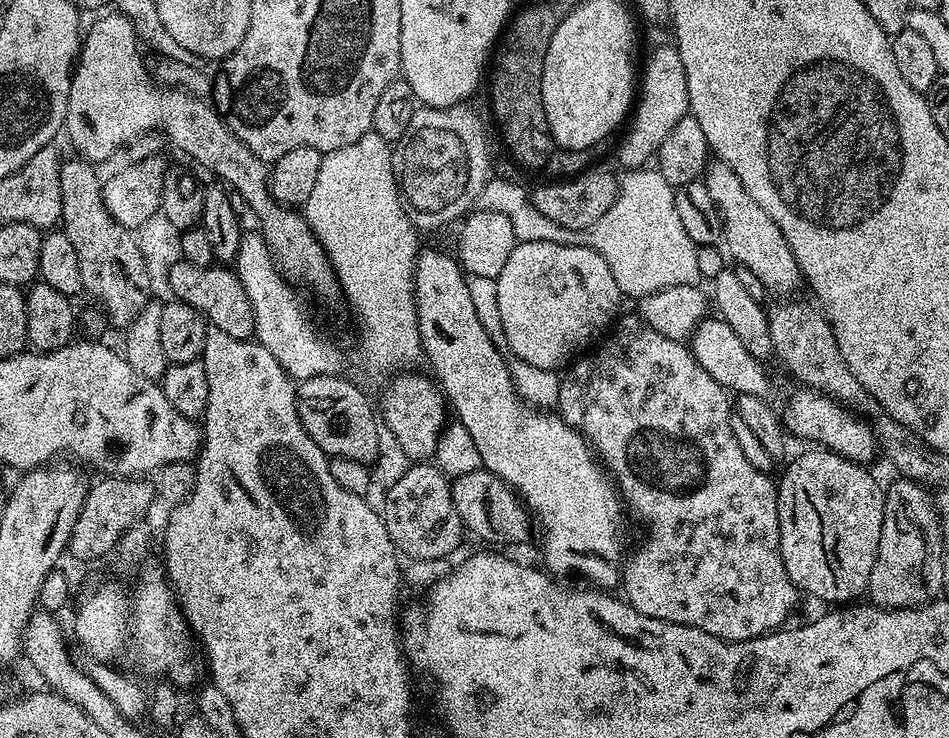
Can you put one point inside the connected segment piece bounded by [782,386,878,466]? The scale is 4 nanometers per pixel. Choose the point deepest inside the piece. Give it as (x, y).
(811, 415)

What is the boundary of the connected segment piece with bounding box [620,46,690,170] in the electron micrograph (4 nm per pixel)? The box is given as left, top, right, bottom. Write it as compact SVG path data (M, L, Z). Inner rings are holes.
M674 46L656 48L644 64L644 77L638 80L638 95L627 121L628 133L620 144L620 164L624 170L645 167L648 160L659 153L666 134L678 126L681 118L689 115L686 70L682 70L682 58ZM632 120L632 121L631 121Z

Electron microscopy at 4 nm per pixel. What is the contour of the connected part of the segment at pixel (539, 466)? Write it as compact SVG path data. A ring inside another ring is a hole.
M425 247L416 258L416 313L418 314L418 328L420 330L420 347L422 349L423 359L428 360L432 367L431 375L441 392L450 401L450 408L456 411L455 419L466 430L470 430L470 438L474 438L474 446L478 446L480 463L487 471L494 473L498 478L502 478L508 485L515 488L516 495L524 501L524 507L534 517L538 525L538 532L544 535L544 561L543 567L551 575L557 578L568 578L564 576L585 576L589 585L595 586L601 590L612 590L621 583L622 565L626 559L624 552L624 532L620 527L624 524L625 513L622 511L622 501L620 493L616 491L616 486L612 482L611 475L606 471L603 464L600 463L593 447L585 440L581 432L577 432L567 422L559 416L548 410L537 410L524 403L517 394L516 388L512 384L512 375L508 369L508 360L505 353L494 342L490 342L490 334L482 330L482 322L478 322L478 314L474 310L474 301L470 298L470 286L466 279L466 273L460 266L460 261L455 255L447 256L444 252L435 252L434 249Z

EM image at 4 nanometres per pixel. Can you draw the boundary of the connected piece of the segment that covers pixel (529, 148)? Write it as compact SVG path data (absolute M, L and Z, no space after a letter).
M497 55L490 68L490 80L492 76L492 112L496 115L496 120L500 123L500 132L504 135L504 144L508 147L508 152L524 168L544 168L548 164L549 177L557 181L566 180L587 172L593 167L598 154L596 148L587 148L577 152L565 152L554 150L550 126L546 122L546 110L542 102L542 66L543 59L536 60L507 60L506 57Z

